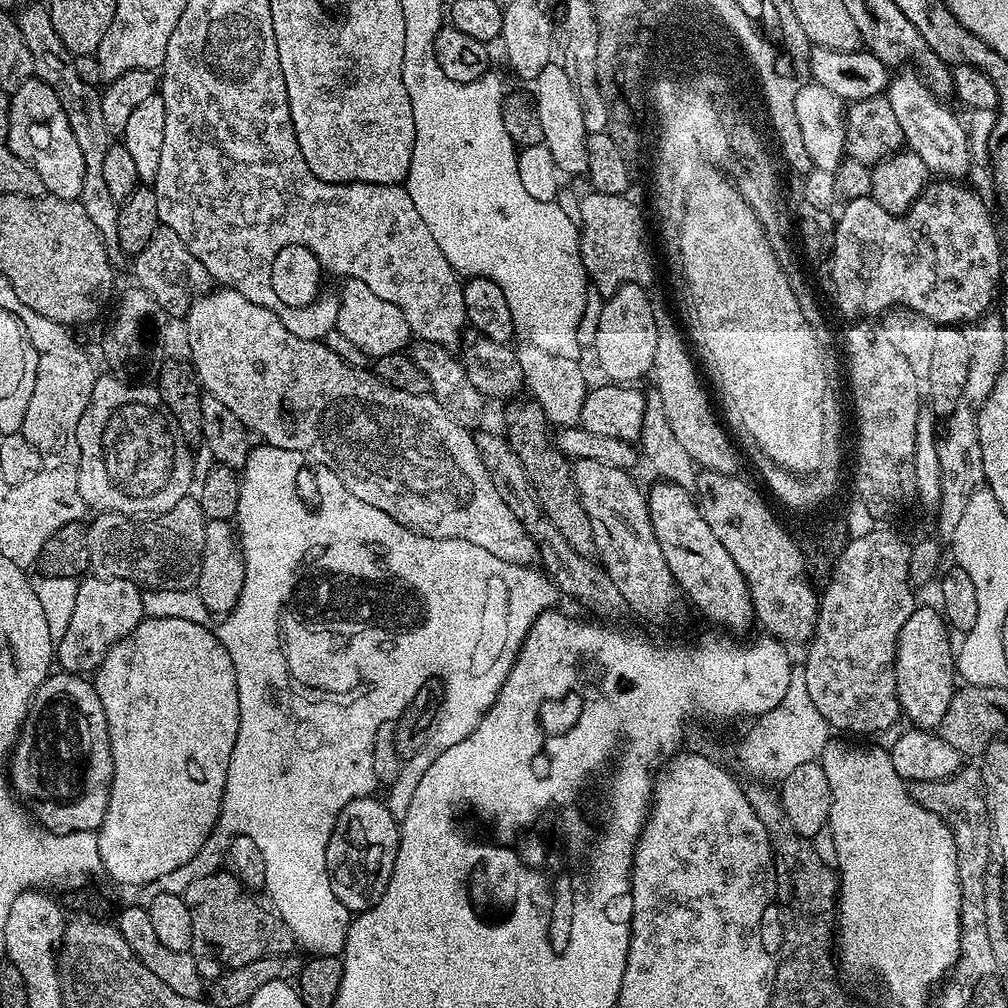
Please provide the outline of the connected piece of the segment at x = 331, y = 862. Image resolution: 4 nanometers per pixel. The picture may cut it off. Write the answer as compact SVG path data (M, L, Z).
M364 797L340 811L330 842L326 846L327 877L330 888L350 914L370 909L380 900L389 884L400 841L399 821L390 814L387 803L377 797Z

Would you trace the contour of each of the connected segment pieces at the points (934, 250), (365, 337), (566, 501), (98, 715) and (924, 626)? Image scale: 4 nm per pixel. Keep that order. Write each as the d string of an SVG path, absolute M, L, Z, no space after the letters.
M951 178L933 179L924 188L924 192L910 207L900 216L890 214L874 202L871 195L862 198L854 198L847 201L843 206L844 213L838 216L835 221L836 237L832 243L832 255L830 265L832 264L832 292L836 295L836 308L847 319L852 322L859 322L865 318L876 318L888 311L889 308L901 307L914 310L926 318L930 318L932 323L937 326L943 324L960 324L963 320L972 320L976 322L989 311L988 308L997 299L996 287L1000 284L1000 240L996 237L996 230L992 226L992 218L988 214L988 208L984 205L984 200L972 188L967 188L967 183L957 182Z
M361 280L343 281L344 289L338 293L340 305L338 306L338 316L336 318L335 331L341 332L365 357L375 358L403 352L409 347L413 339L412 328L406 322L402 310L394 306L394 302L386 302L366 286L366 282Z
M516 398L507 405L504 412L504 428L508 444L522 458L522 466L526 466L526 474L530 474L530 482L534 482L534 490L538 490L538 502L550 522L558 529L558 534L570 542L572 549L580 556L592 558L597 555L594 542L594 526L590 526L590 514L586 514L586 506L582 506L576 479L572 473L573 465L568 457L560 452L554 439L542 406L531 398Z
M56 670L49 674L32 696L32 705L28 707L26 718L16 735L6 767L11 791L19 797L34 820L36 815L35 823L39 827L53 832L55 836L65 836L71 832L96 832L102 818L106 818L106 806L110 802L114 758L110 750L106 710L102 710L95 683L75 672Z
M915 608L910 618L906 618L906 626L902 626L896 643L896 693L900 710L912 719L915 727L925 730L939 729L942 714L946 714L946 706L950 706L950 698L958 687L954 640L952 644L943 615L933 608Z

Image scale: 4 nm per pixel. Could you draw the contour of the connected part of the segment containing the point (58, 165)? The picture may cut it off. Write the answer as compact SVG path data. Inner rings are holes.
M33 78L22 82L18 90L11 93L10 130L8 141L10 150L22 162L26 162L42 178L42 186L49 196L57 196L59 200L79 200L82 194L82 178L86 178L86 162L82 162L82 150L78 150L78 142L74 142L74 130L70 130L70 122L66 118L66 110L62 110L62 102L58 102L58 94L45 80Z

